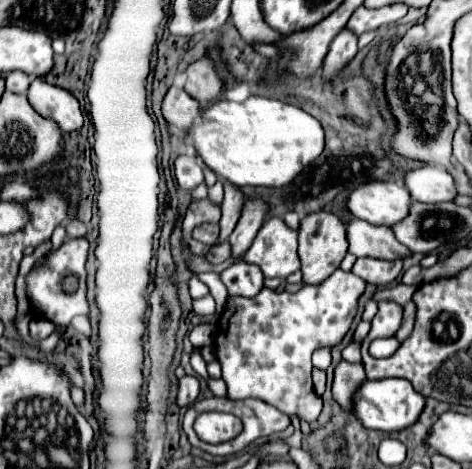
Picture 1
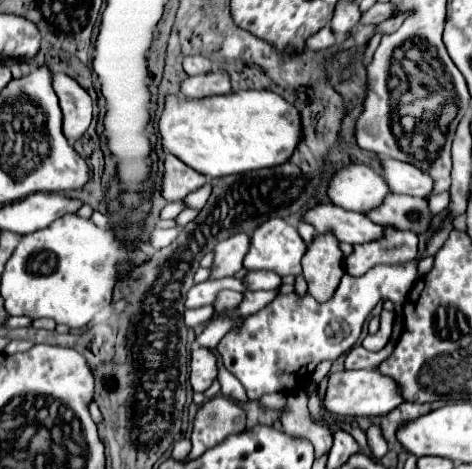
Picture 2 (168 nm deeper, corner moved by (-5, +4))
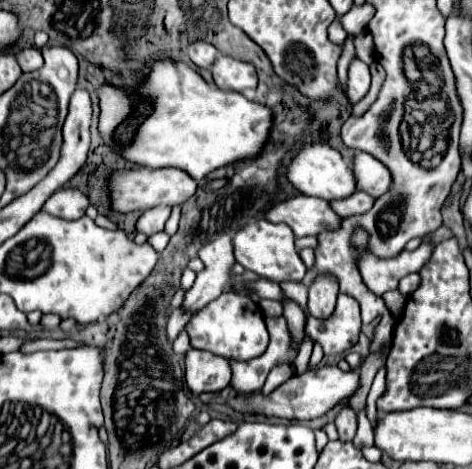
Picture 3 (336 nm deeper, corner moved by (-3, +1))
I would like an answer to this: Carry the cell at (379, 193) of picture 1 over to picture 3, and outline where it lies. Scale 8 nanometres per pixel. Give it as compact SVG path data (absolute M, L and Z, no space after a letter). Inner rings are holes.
M304 143L286 165L286 179L304 195L320 197L324 201L344 199L356 191L352 169L344 163L342 155L326 143Z

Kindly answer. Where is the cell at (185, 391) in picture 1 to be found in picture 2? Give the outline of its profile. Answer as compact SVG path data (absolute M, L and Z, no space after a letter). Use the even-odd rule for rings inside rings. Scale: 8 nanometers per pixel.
M194 348L192 360L190 360L190 384L194 392L204 392L214 382L218 370L216 370L216 358L208 348Z

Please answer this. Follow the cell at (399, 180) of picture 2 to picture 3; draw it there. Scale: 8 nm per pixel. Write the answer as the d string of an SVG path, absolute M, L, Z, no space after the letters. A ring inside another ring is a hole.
M358 151L352 161L352 173L356 173L356 185L360 191L370 193L372 197L380 197L390 189L392 177L388 169L372 155Z

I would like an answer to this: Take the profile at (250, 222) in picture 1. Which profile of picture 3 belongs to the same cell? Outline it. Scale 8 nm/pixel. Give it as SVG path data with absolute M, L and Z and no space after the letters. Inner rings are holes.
M222 235L210 241L208 245L204 245L204 249L200 249L198 257L204 261L206 269L198 273L192 289L184 295L182 309L188 313L198 313L212 299L220 297L224 287L228 285L230 267L234 265L232 239L228 235Z

